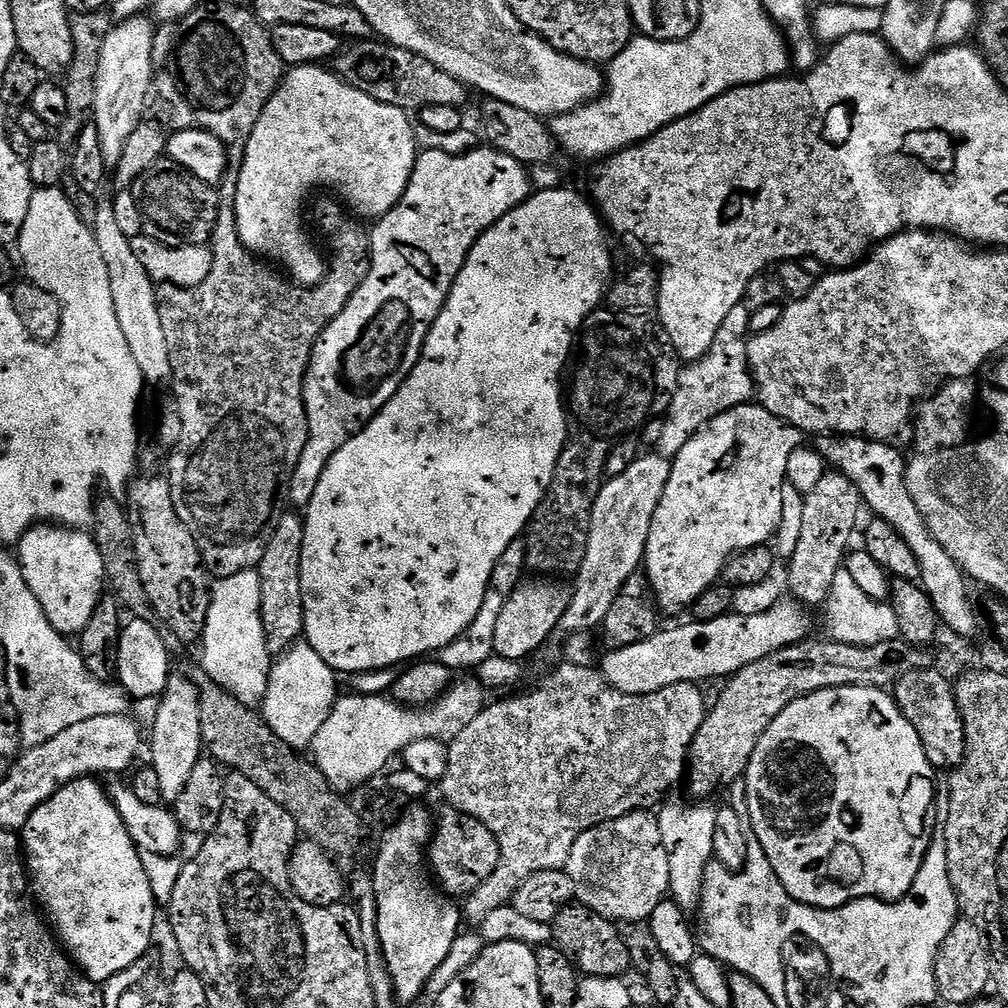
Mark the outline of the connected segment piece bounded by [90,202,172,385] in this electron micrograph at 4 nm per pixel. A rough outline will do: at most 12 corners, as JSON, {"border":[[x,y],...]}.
{"border":[[111,203],[95,232],[118,326],[149,385],[171,381],[157,285]]}

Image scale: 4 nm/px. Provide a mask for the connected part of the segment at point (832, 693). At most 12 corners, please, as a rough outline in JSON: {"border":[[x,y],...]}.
{"border":[[883,688],[756,742],[752,834],[798,902],[901,900],[934,769]]}

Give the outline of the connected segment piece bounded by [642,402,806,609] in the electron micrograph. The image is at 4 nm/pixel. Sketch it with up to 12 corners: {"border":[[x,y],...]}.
{"border":[[763,404],[713,416],[671,461],[642,563],[687,609],[767,545],[806,438]]}

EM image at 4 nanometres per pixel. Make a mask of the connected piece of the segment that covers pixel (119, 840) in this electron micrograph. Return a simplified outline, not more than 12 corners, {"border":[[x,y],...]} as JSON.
{"border":[[111,795],[30,814],[39,907],[88,979],[143,961],[158,903]]}

